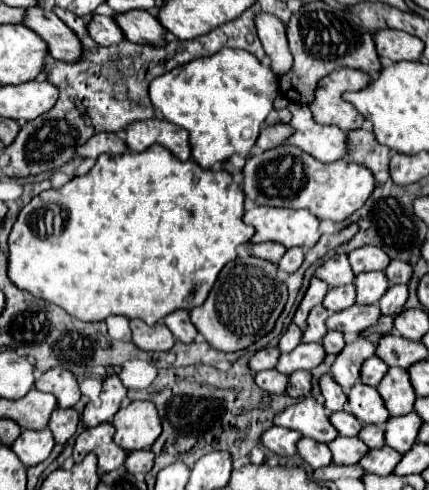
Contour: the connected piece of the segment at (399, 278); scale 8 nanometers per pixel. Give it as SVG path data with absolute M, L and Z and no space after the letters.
M392 260L386 268L386 278L390 280L390 284L408 284L412 276L412 266L408 266L402 260Z

